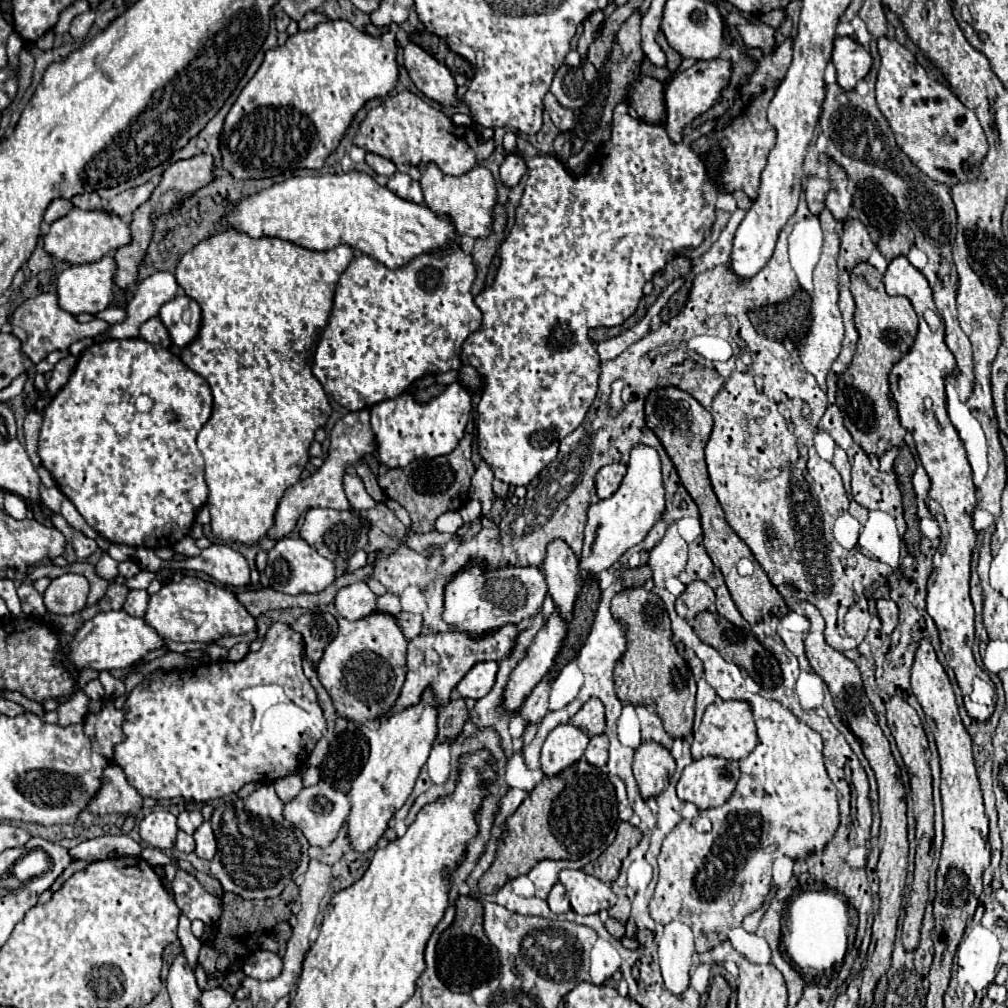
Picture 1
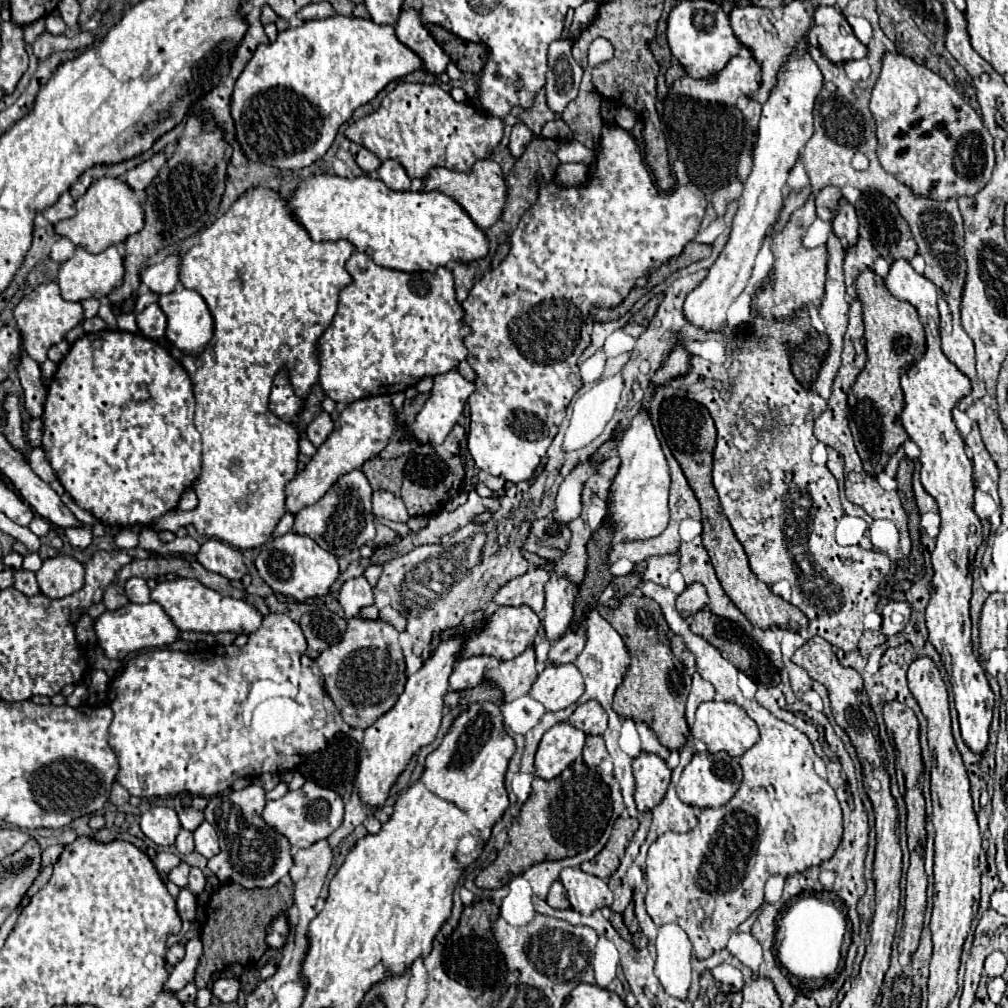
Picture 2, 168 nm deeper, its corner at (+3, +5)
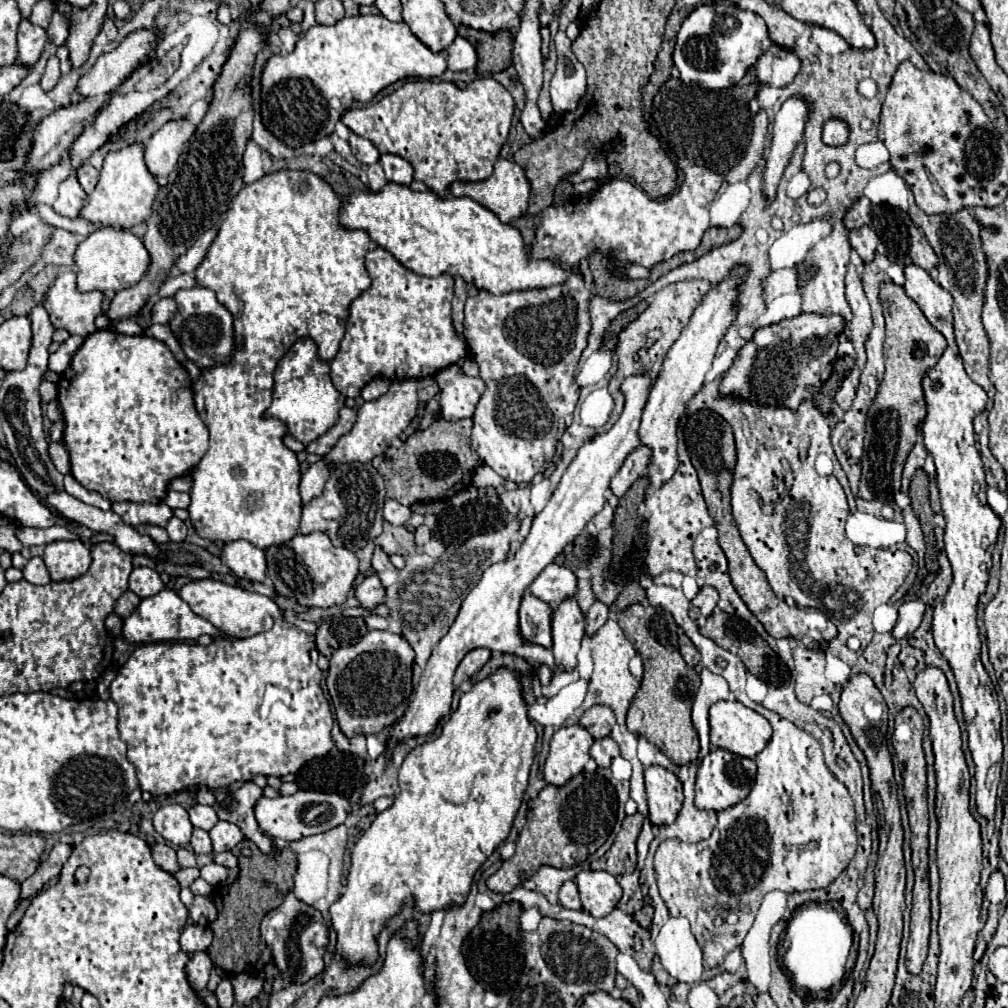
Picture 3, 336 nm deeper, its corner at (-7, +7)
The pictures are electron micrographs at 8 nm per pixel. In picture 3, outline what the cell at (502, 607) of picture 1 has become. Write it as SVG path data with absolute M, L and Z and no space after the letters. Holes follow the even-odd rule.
M548 564L540 576L530 584L528 588L536 598L558 606L560 602L576 596L578 592L578 580L576 574L572 570L568 570L566 566L558 566L558 564Z

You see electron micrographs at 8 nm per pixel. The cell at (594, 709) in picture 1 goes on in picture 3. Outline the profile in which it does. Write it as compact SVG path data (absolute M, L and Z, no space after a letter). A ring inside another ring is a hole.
M592 706L580 718L580 726L584 726L596 740L608 736L614 724L616 724L614 712L608 706Z

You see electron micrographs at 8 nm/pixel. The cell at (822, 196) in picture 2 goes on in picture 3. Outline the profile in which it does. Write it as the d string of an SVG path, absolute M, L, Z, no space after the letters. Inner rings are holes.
M862 196L850 210L848 214L844 216L844 226L848 230L854 230L854 228L864 228L864 226L870 226L872 224L872 218L870 218L870 200L866 196Z

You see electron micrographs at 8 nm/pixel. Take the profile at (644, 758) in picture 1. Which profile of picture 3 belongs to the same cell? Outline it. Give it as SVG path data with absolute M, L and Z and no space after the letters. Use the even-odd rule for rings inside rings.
M660 766L646 768L644 780L646 780L646 792L648 792L650 822L656 826L672 824L678 818L678 812L684 802L680 780L672 772Z

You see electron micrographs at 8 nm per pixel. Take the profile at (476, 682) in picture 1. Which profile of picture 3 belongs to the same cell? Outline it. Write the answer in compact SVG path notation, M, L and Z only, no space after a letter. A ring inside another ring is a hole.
M474 648L470 650L462 662L458 664L456 668L456 674L454 674L454 686L462 686L464 682L468 682L472 678L474 672L478 672L486 662L490 660L490 650L488 648Z

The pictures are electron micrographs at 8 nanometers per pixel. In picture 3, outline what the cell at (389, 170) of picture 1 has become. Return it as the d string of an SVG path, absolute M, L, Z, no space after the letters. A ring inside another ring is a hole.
M350 132L348 142L350 142L350 146L352 146L352 154L354 154L362 164L374 164L374 162L378 162L380 152L376 150L376 146L374 146L372 142L368 142L366 138L356 136L354 132Z

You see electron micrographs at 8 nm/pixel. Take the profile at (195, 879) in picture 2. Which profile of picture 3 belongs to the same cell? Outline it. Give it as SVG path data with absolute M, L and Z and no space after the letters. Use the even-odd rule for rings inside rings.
M184 868L184 870L180 870L180 872L174 874L174 878L176 878L182 886L190 886L198 876L200 876L200 870L198 870L198 868Z

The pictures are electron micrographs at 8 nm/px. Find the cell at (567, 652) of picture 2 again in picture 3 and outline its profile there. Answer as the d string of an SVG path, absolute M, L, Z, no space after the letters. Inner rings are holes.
M596 600L586 614L586 634L592 636L592 632L596 632L596 628L600 628L600 624L604 624L606 620L608 620L608 606Z

